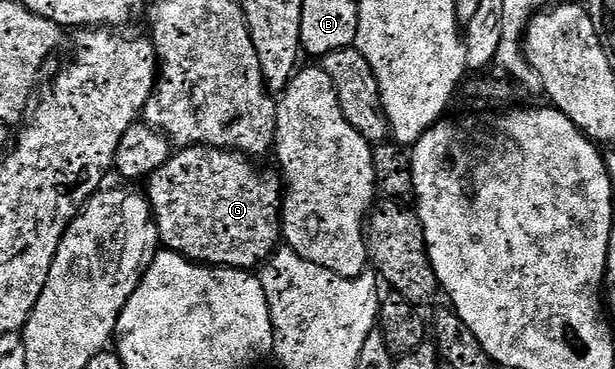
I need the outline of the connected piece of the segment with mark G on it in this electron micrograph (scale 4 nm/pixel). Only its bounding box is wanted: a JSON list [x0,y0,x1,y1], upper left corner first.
[145,146,281,270]

